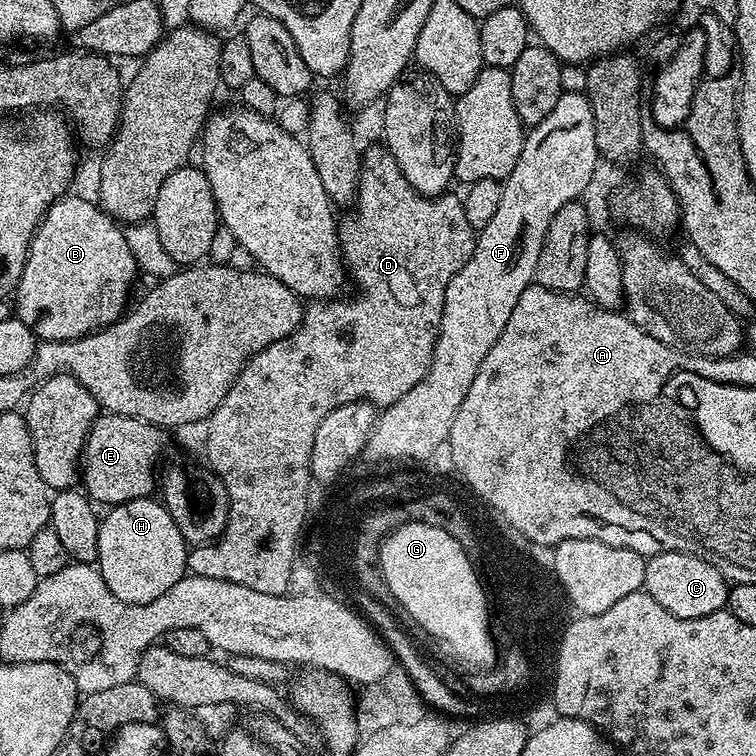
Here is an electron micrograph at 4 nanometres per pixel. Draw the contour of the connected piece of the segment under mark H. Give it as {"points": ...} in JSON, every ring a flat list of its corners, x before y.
{"points":[[149,498,113,504,105,512,108,513,100,516,96,564,106,586,110,586,110,590,115,596,122,598,122,602,154,602,154,598,166,594,166,590,170,590,170,586,174,586,174,582,181,580,188,572,190,545,184,541,178,526,174,526,174,518,170,518,159,499]]}

